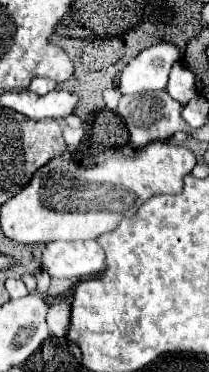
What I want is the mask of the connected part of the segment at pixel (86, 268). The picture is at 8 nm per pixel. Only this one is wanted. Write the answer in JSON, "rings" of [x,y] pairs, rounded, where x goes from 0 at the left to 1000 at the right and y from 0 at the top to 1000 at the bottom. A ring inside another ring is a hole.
{"rings":[[[263,648],[206,675],[206,723],[244,745],[435,745],[502,728],[502,675],[464,648]]]}

